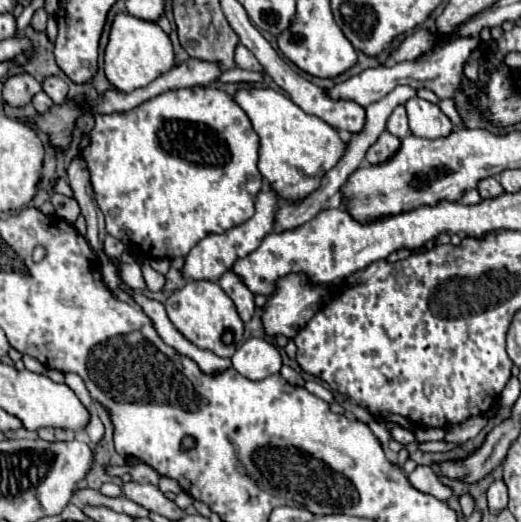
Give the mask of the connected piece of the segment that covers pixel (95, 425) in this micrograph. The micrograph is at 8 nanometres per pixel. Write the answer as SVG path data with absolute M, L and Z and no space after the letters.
M90 411L90 423L88 423L88 427L86 427L86 433L88 433L88 437L90 437L90 441L94 443L94 445L98 445L100 441L102 441L102 437L104 437L104 425L102 425L102 421L98 419L98 415L94 413L94 411Z

